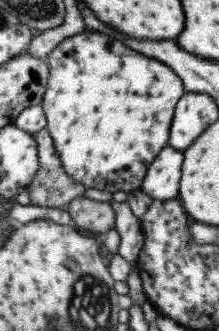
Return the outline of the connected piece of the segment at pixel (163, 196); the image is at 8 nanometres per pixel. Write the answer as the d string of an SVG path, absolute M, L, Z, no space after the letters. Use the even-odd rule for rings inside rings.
M163 148L149 163L139 189L158 201L177 198L181 163L181 152Z

